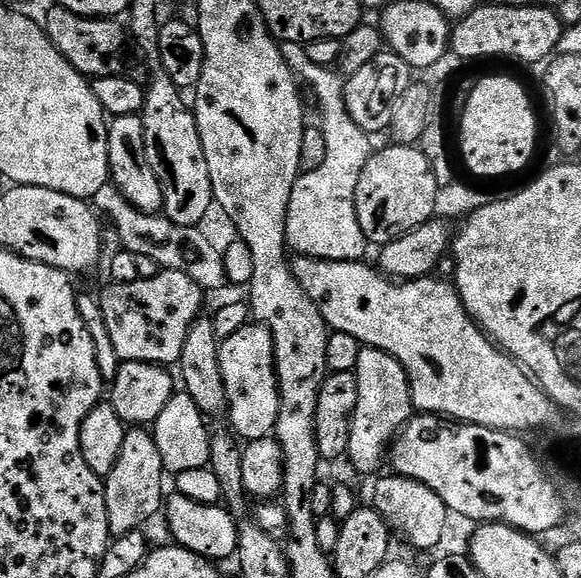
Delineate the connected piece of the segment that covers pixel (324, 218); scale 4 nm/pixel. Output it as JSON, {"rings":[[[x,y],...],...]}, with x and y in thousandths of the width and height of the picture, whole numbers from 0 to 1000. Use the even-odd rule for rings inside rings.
{"rings":[[[484,73],[482,88],[496,116],[518,144],[532,142],[544,161],[544,176],[558,196],[554,223],[561,239],[561,273],[540,296],[518,299],[509,310],[492,381],[497,434],[527,446],[552,446],[570,453],[618,453],[637,433],[637,420],[616,388],[613,327],[623,291],[640,275],[642,240],[602,201],[592,171],[594,130],[571,114],[540,111],[520,73]]]}

